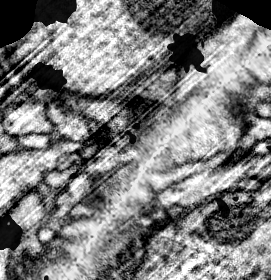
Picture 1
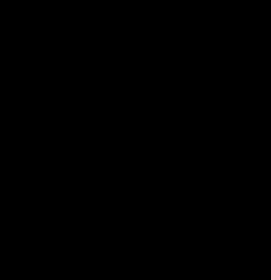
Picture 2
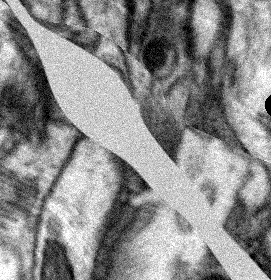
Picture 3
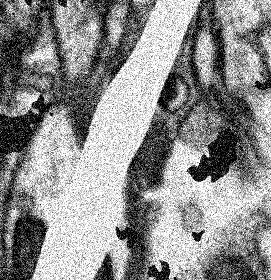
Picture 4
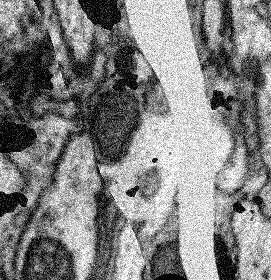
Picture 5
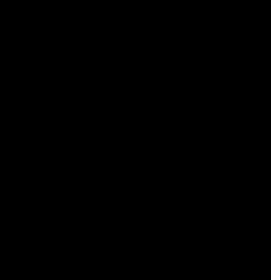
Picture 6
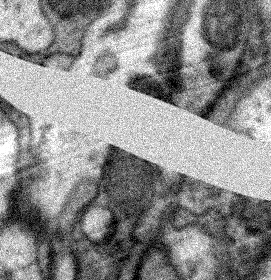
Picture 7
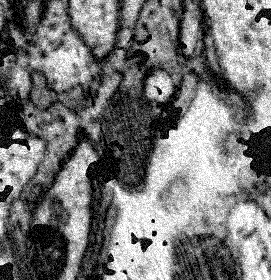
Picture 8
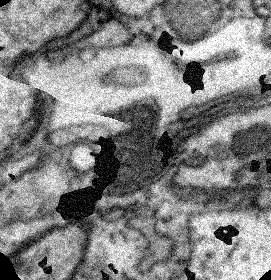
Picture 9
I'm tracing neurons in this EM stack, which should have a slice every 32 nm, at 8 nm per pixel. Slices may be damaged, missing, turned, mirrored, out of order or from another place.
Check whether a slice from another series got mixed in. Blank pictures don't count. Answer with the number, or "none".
1

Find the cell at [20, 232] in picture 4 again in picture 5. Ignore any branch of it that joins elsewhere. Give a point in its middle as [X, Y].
[59, 250]

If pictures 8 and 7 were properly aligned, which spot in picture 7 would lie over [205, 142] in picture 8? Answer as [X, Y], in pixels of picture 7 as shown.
[54, 168]

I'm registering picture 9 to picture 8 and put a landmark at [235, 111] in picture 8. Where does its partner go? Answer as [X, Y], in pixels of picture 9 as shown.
[30, 69]

